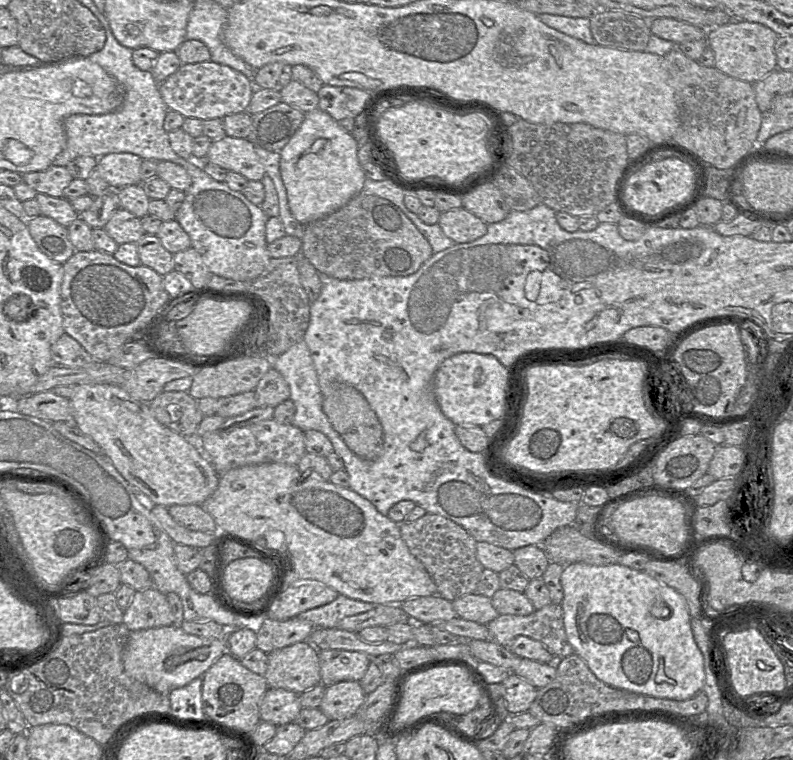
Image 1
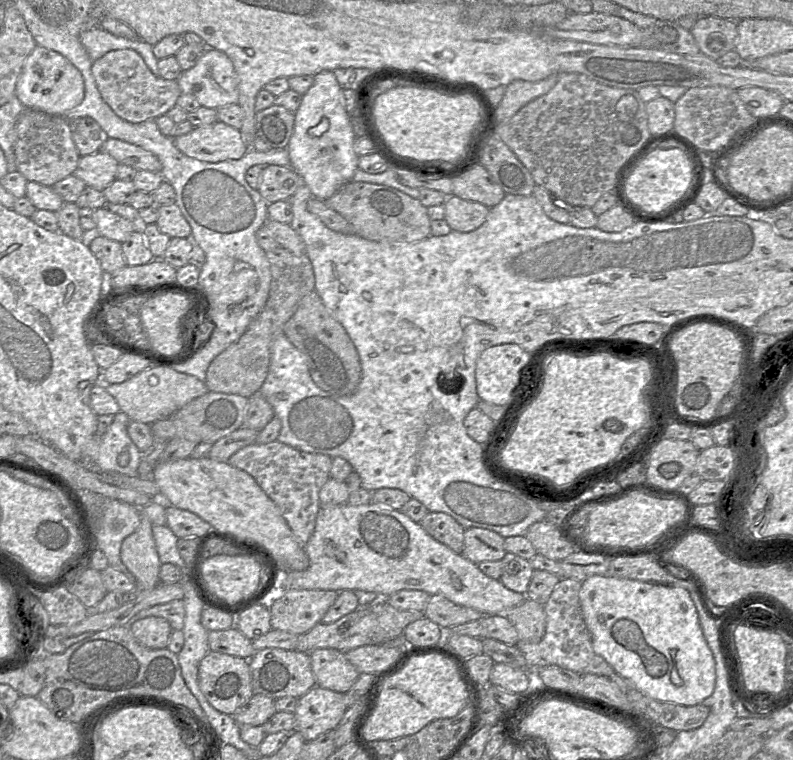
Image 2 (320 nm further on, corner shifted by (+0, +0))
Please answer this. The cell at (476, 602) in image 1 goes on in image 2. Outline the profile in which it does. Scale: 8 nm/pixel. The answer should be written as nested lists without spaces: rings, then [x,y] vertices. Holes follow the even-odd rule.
[[[432,595],[423,616],[443,630],[449,630],[455,625],[479,620],[483,615],[475,609],[457,605],[444,596]]]

